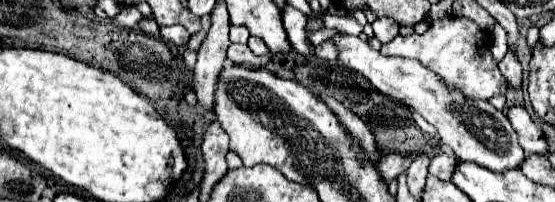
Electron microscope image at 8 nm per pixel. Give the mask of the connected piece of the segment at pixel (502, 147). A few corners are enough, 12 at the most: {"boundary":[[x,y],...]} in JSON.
{"boundary":[[358,36],[338,62],[418,110],[458,158],[492,172],[526,154],[508,116]]}

